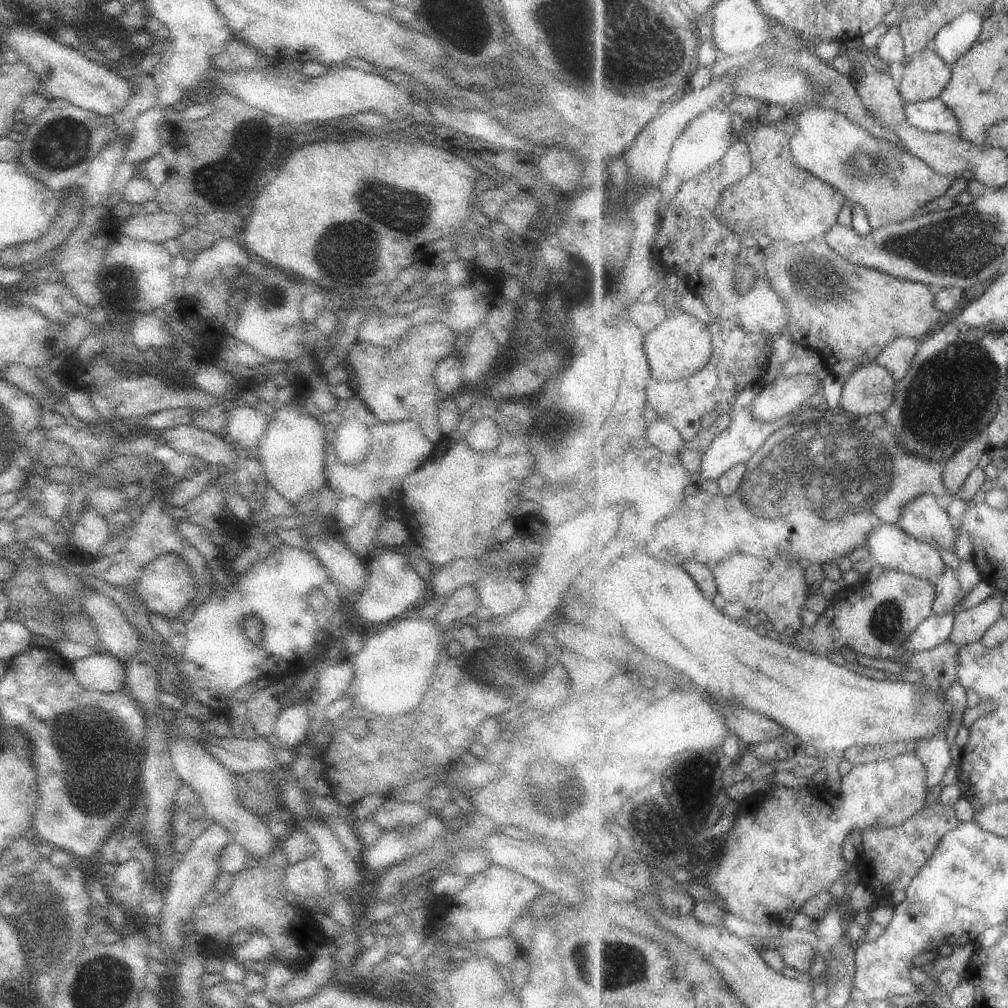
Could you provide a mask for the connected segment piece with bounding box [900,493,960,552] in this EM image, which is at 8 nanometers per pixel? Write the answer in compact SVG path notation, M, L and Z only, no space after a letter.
M928 493L905 509L900 525L913 537L941 551L954 552L956 540L960 538L950 514L938 504L936 495Z

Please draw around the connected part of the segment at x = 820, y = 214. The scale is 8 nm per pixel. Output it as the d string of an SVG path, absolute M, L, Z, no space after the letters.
M795 113L795 119L788 122L785 120L783 120L784 122L768 122L762 119L760 122L751 123L745 130L746 134L743 134L742 138L748 140L747 143L754 156L754 172L728 187L715 208L718 219L722 218L720 222L724 225L730 224L732 232L736 222L740 225L742 222L752 222L754 230L758 230L758 228L768 230L770 232L768 236L772 236L772 238L780 236L780 238L788 238L794 242L808 242L808 240L824 237L833 226L838 224L838 216L846 206L846 196L839 188L834 188L833 184L828 184L822 178L806 172L806 169L798 168L794 162L791 142L798 130L796 118Z

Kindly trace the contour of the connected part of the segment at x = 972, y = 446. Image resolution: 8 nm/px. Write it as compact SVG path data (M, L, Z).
M988 429L978 433L968 441L958 452L948 460L945 468L945 483L947 492L956 498L955 494L965 485L968 477L980 466L984 454L989 454L994 444Z

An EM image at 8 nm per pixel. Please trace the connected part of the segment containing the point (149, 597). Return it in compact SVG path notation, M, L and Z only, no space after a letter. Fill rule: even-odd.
M162 553L143 568L135 591L147 610L167 619L178 619L180 612L194 600L197 586L185 560L182 560L177 554Z

